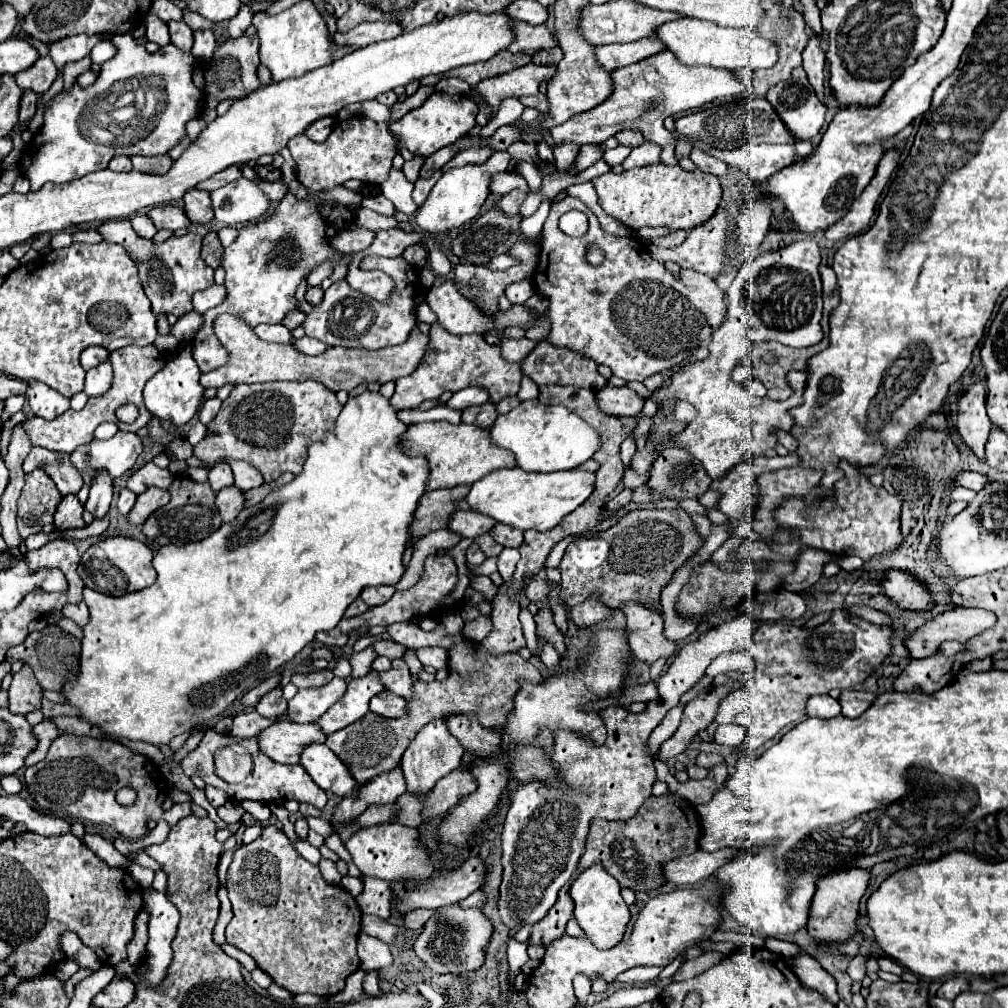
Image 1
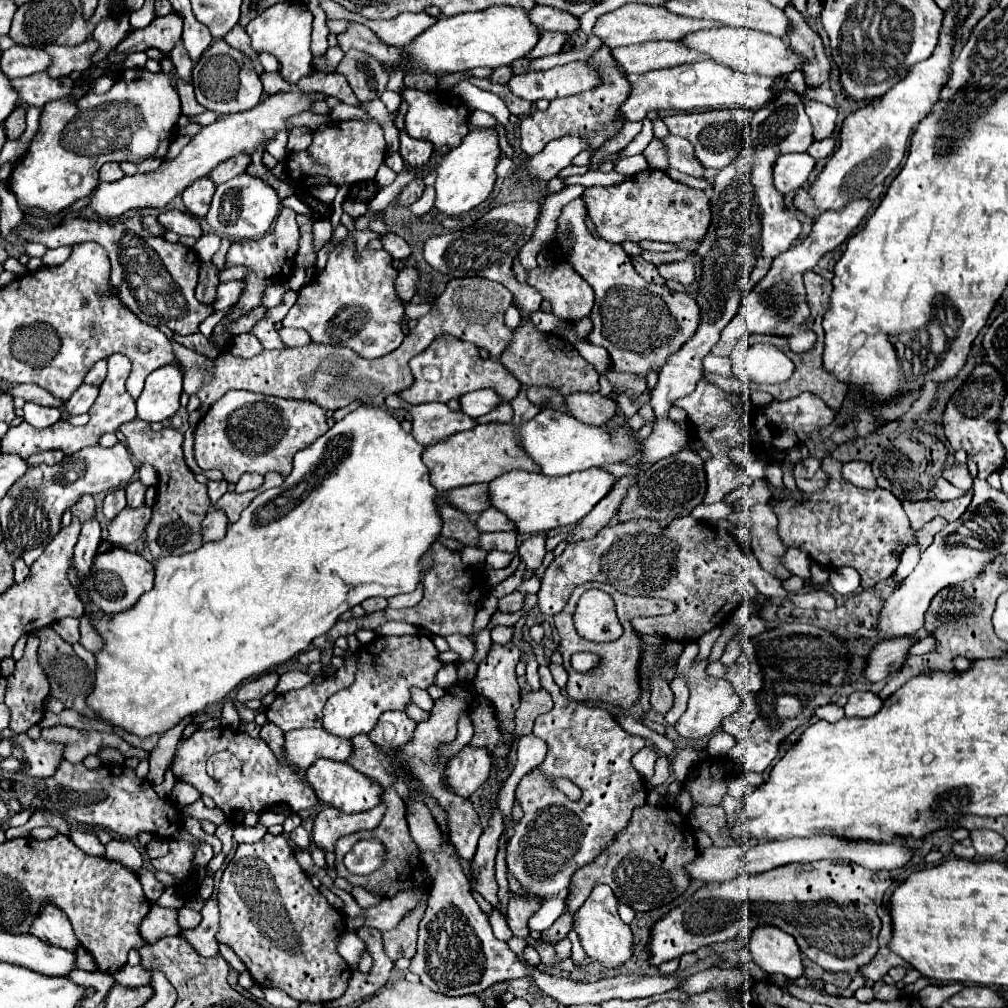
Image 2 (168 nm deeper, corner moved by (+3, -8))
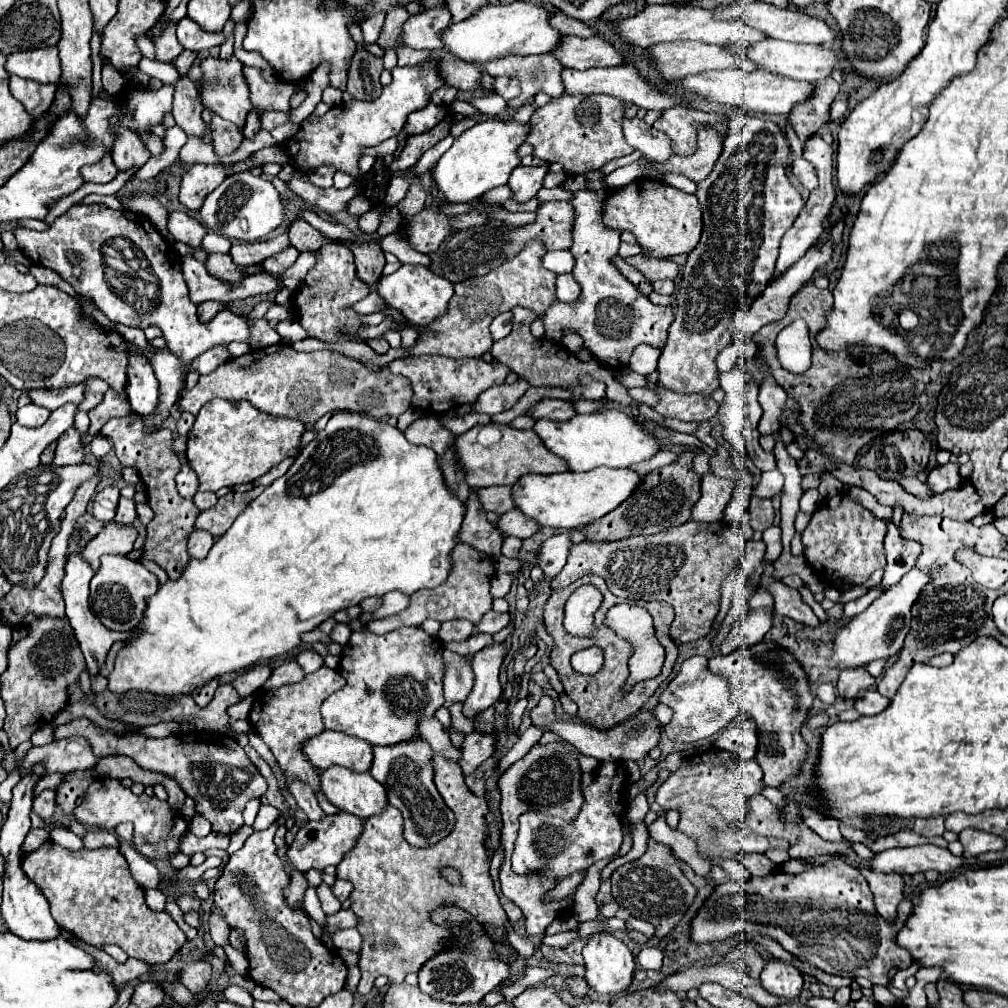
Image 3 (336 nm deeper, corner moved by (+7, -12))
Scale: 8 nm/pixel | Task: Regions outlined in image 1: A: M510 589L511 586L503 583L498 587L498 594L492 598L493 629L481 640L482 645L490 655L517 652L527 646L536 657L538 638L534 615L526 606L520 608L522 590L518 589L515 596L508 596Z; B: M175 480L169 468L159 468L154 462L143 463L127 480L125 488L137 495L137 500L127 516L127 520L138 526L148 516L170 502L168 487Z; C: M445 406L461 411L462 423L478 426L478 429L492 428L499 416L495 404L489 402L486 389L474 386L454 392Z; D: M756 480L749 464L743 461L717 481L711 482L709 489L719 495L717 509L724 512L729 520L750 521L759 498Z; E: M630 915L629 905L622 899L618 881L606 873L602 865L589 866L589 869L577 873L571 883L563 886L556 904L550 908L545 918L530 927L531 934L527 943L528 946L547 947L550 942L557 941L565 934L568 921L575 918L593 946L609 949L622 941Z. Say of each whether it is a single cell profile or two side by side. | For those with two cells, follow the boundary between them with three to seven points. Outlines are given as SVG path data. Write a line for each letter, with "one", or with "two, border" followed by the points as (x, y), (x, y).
A: two, border (521, 609), (518, 612), (518, 618), (526, 645)
B: two, border (167, 489), (151, 485), (137, 495)
C: two, border (488, 402), (469, 405), (461, 411)
D: one
E: two, border (571, 883), (568, 887), (568, 894), (573, 902), (573, 917)

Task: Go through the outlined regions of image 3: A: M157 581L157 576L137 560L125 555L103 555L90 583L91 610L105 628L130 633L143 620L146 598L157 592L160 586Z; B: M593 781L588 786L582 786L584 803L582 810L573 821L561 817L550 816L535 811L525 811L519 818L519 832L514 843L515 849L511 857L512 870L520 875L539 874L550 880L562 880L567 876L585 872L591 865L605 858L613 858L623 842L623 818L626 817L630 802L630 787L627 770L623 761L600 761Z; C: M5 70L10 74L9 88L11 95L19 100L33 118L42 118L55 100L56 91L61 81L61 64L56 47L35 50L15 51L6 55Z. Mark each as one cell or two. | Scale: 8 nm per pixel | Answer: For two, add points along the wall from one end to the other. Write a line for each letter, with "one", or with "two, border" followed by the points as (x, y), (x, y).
A: one
B: one
C: two, border (10, 75), (13, 74), (29, 80), (55, 83), (57, 85)

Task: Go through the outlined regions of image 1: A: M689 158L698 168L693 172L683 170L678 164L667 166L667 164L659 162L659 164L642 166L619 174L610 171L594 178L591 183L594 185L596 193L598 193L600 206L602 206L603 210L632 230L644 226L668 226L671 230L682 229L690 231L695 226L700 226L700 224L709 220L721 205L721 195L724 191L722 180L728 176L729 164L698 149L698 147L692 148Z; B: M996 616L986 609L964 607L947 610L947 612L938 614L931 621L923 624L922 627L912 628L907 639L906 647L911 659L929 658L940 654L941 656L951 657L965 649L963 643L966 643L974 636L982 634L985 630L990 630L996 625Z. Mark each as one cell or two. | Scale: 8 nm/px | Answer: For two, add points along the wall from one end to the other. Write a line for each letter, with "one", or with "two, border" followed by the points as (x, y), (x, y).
A: two, border (698, 169), (713, 173), (721, 180)
B: two, border (962, 643), (956, 640), (946, 640), (937, 648), (937, 653)

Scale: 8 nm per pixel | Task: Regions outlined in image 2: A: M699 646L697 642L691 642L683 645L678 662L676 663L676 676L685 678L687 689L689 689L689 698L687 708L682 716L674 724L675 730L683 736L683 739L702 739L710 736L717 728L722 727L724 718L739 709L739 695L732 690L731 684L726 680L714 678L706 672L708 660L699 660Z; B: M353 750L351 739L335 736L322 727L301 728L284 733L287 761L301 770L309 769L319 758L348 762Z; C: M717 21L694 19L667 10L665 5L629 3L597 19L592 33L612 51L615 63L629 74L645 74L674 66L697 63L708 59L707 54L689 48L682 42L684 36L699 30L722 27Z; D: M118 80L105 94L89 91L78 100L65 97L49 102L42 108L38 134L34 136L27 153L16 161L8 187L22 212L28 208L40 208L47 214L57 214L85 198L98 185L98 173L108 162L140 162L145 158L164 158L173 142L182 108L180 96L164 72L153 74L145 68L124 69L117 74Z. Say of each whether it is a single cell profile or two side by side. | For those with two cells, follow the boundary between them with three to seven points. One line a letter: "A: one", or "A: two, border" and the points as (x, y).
A: one
B: one
C: two, border (681, 40), (658, 39), (617, 46), (611, 50)
D: one

